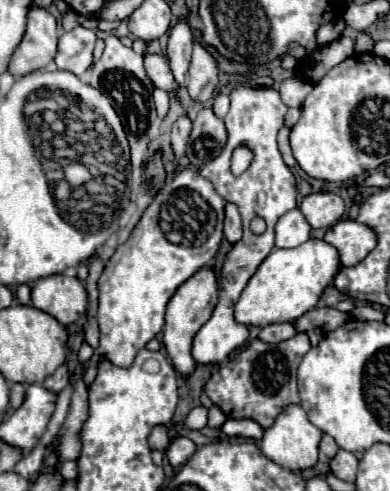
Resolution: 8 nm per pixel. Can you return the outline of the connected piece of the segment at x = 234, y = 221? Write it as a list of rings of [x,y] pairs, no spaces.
[[[227,203],[225,205],[225,239],[229,243],[237,243],[241,237],[243,237],[243,229],[241,229],[241,217],[239,217],[239,211],[235,205]]]

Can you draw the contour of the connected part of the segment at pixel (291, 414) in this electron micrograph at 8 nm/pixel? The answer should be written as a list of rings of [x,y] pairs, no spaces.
[[[287,405],[279,413],[275,423],[265,431],[261,449],[277,465],[283,465],[285,469],[291,469],[291,471],[299,471],[299,469],[313,467],[317,463],[317,447],[319,447],[321,435],[323,435],[321,429],[307,419],[307,413],[301,405]]]

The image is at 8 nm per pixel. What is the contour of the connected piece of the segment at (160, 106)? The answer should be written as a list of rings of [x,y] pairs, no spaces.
[[[154,88],[153,102],[155,103],[155,108],[157,110],[157,115],[159,115],[159,119],[163,119],[163,117],[167,115],[167,109],[169,109],[169,97],[167,97],[167,92]]]

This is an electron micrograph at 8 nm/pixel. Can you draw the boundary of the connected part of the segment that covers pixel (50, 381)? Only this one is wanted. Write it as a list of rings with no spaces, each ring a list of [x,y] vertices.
[[[59,367],[51,377],[47,377],[47,379],[43,381],[43,387],[45,387],[47,391],[61,393],[63,387],[67,385],[67,381],[69,381],[69,371],[67,371],[65,367]]]

